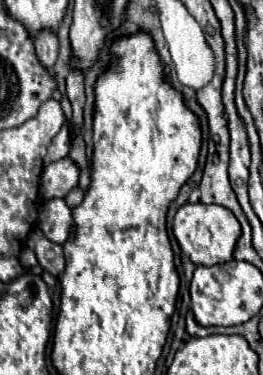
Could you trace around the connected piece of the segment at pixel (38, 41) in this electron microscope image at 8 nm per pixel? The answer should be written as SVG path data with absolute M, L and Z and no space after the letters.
M40 30L34 36L34 46L36 46L36 54L42 60L42 64L46 68L52 68L58 58L58 34L52 30Z

